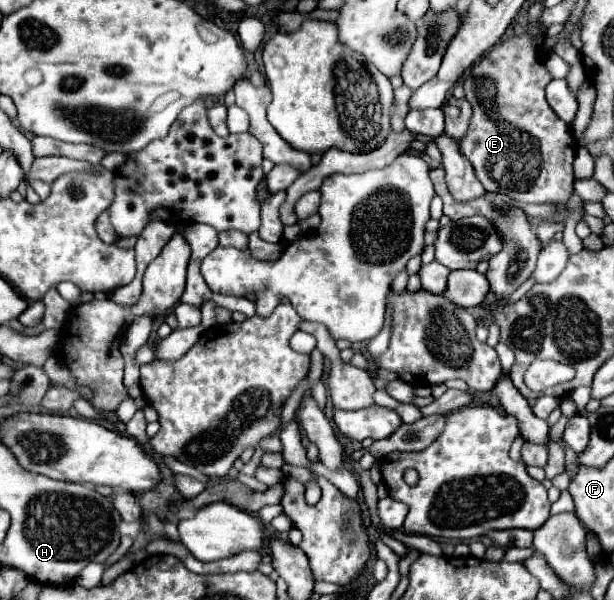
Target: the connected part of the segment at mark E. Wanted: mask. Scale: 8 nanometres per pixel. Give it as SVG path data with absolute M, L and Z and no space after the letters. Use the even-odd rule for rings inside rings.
M529 33L513 35L501 39L487 57L483 57L475 67L471 67L463 75L465 99L473 107L473 119L469 131L463 139L459 139L461 151L475 167L477 179L483 183L487 191L509 195L515 201L525 203L565 203L573 193L573 157L576 150L575 139L571 137L569 123L561 121L545 99L545 85L553 79L543 67L545 55L537 51Z

